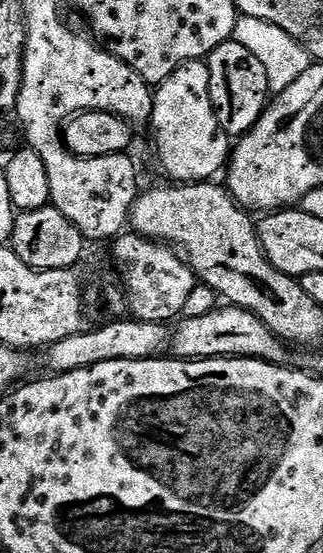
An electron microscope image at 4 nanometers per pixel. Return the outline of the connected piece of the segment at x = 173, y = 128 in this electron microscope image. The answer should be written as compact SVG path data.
M204 60L183 64L156 88L154 111L149 123L155 131L157 159L174 182L186 184L208 182L216 178L213 176L218 172L220 174L230 160L231 139L226 132L220 130L212 97L209 95L209 69Z

